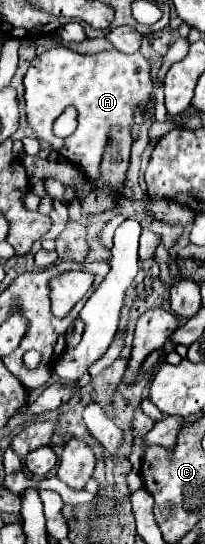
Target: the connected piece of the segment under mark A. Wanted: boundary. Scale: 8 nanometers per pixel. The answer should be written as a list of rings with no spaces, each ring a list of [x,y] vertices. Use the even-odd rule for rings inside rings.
[[[51,48],[35,56],[23,84],[27,124],[33,130],[33,136],[39,142],[51,144],[61,158],[75,168],[81,168],[89,182],[95,182],[101,176],[99,166],[109,144],[111,128],[133,126],[135,112],[147,112],[155,90],[149,60],[141,52],[123,54],[115,48],[99,54],[77,54],[69,48]],[[67,106],[77,108],[79,126],[69,138],[57,138],[51,126]]]

